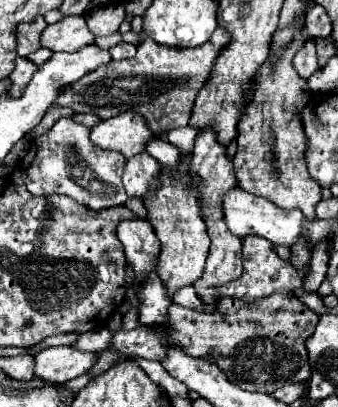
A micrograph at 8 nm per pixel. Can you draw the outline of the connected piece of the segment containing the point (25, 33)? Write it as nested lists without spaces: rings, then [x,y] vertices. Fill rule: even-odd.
[[[37,16],[37,20],[29,24],[21,24],[17,28],[17,54],[19,56],[29,56],[31,52],[39,50],[39,38],[45,26],[47,22],[43,20],[43,16]]]

